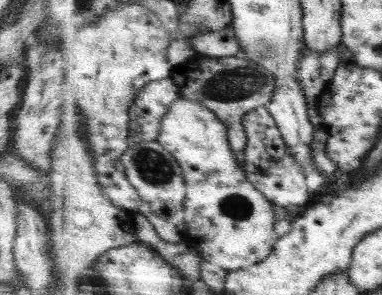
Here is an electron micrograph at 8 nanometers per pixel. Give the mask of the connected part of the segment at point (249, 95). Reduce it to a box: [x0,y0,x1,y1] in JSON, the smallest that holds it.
[170,56,278,168]

